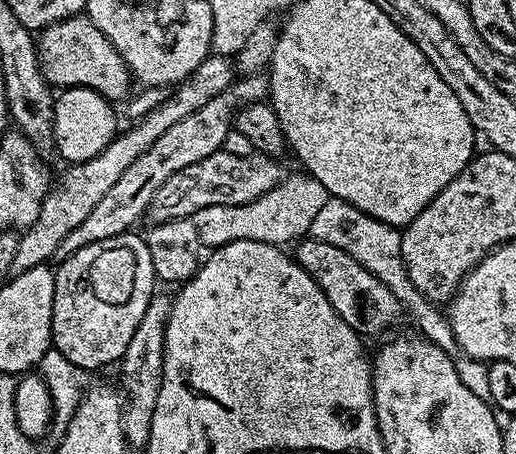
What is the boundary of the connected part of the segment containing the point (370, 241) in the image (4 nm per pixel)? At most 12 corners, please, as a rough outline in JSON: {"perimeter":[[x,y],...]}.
{"perimeter":[[330,196],[309,235],[381,279],[446,351],[461,383],[491,401],[488,364],[460,347],[446,314],[413,287],[402,232]]}

